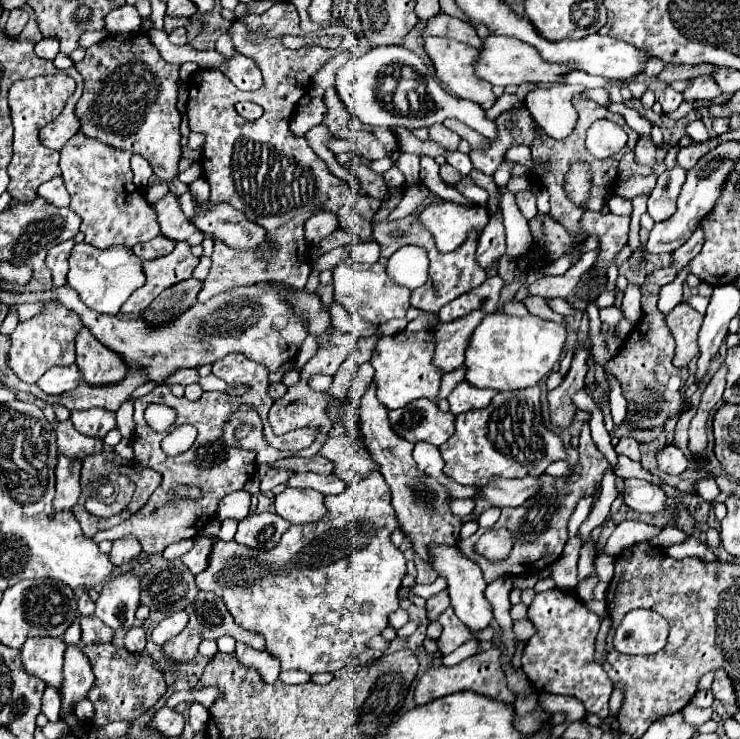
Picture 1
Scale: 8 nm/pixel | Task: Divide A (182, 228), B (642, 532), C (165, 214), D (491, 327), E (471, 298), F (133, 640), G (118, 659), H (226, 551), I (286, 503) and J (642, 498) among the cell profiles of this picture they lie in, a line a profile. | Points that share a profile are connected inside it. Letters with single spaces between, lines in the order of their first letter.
A C
B
D
E
F
G
H
I
J

